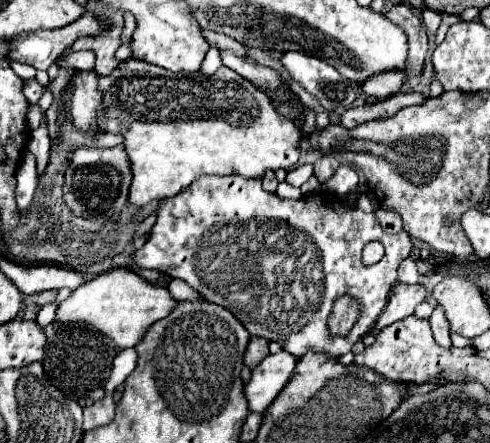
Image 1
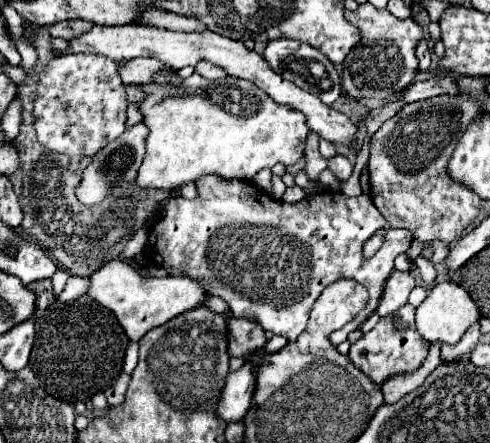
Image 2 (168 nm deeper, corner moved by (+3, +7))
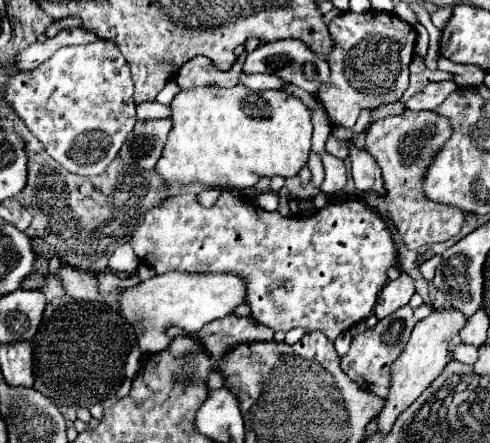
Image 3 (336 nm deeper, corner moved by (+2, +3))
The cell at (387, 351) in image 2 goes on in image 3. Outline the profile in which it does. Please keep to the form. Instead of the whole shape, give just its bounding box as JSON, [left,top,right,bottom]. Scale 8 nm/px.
[341,304,431,396]

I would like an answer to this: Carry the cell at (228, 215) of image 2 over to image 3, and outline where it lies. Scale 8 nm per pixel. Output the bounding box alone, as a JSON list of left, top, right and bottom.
[131,190,397,342]

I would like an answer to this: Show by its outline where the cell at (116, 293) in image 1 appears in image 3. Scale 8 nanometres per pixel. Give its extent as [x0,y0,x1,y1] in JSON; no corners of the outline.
[119,272,245,352]

